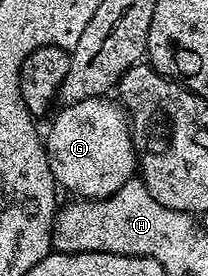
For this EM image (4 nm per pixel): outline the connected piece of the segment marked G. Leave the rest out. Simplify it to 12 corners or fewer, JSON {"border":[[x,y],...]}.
{"border":[[118,101],[64,105],[45,134],[56,183],[107,200],[138,169]]}

